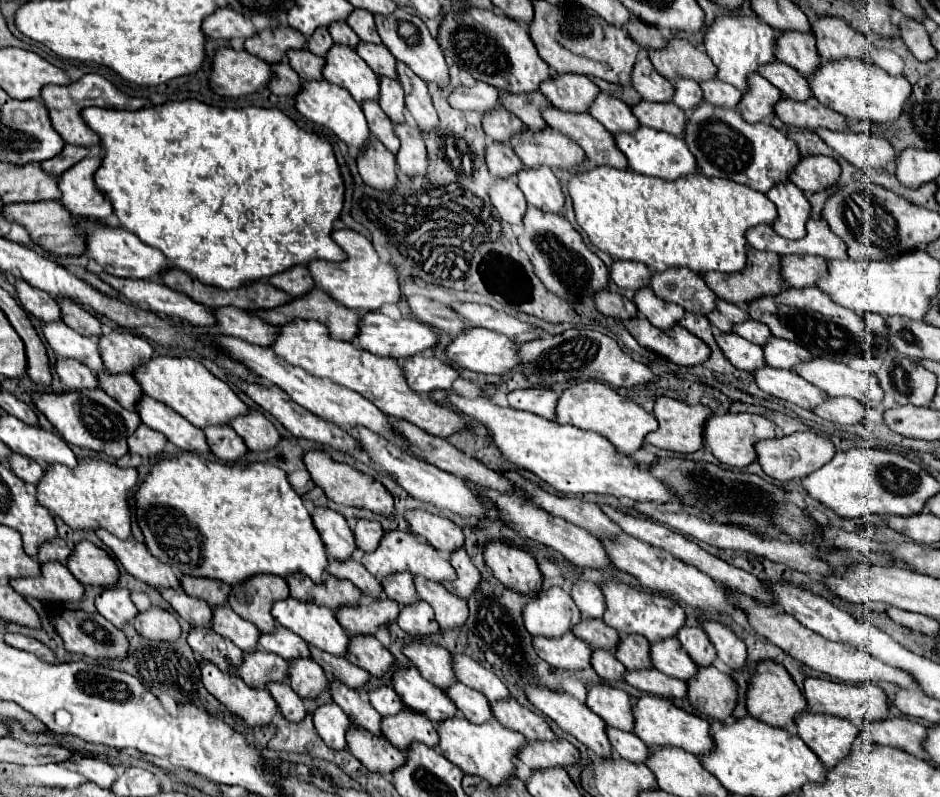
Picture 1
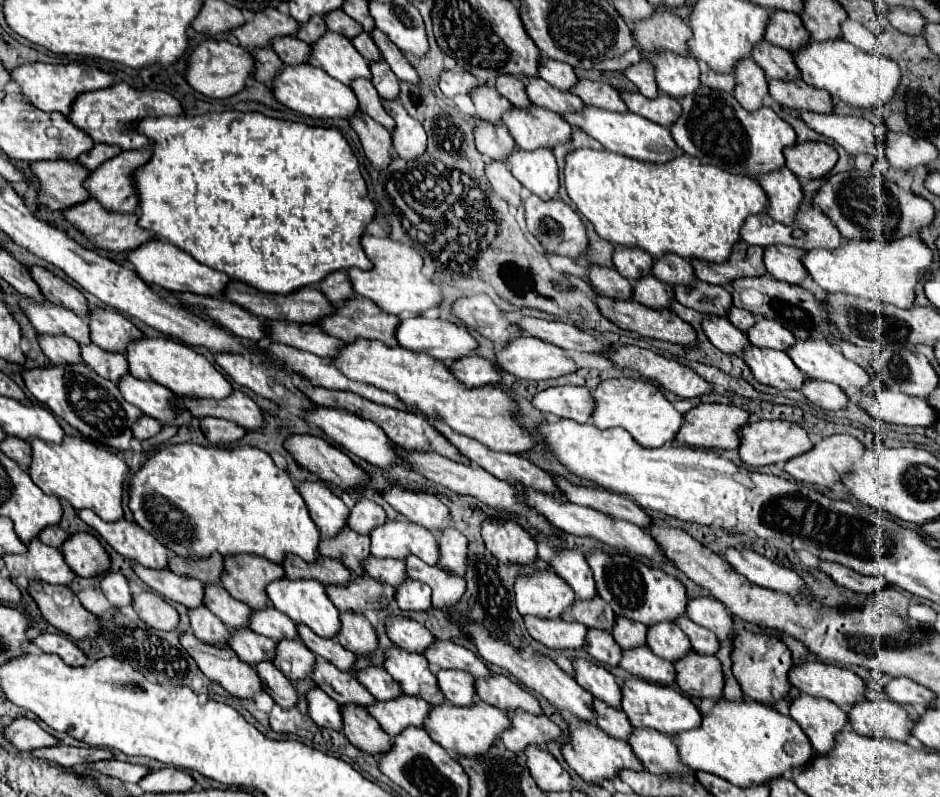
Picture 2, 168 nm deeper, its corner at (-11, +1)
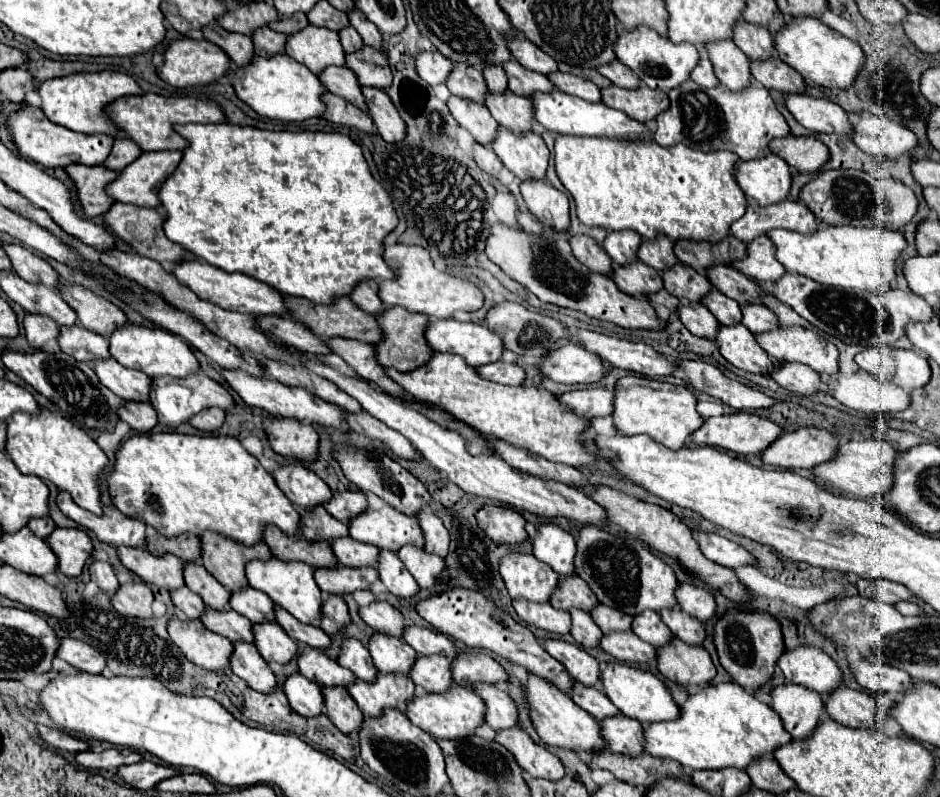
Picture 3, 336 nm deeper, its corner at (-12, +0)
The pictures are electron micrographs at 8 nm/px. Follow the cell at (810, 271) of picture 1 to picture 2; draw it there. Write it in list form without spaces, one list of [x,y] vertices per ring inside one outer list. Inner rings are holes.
[[[769,246],[765,248],[765,266],[767,272],[789,284],[803,284],[803,280],[809,276],[805,272],[805,266],[801,264],[801,256],[805,256],[803,250],[789,248],[789,246]]]

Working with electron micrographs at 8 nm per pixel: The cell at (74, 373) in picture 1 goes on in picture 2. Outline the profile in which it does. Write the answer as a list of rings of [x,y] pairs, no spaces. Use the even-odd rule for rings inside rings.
[[[41,334],[39,336],[41,348],[45,352],[45,356],[55,364],[81,364],[81,348],[75,340],[67,338],[67,336],[47,336]]]

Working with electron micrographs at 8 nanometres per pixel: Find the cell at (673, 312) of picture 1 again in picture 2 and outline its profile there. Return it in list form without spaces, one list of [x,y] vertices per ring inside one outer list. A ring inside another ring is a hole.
[[[645,276],[643,280],[637,280],[633,286],[633,300],[649,306],[653,310],[667,310],[669,304],[675,300],[673,286],[663,284],[661,280],[653,276]]]

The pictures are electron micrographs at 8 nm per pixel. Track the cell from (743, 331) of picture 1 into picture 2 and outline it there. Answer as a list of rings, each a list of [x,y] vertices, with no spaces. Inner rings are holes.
[[[731,308],[729,310],[729,320],[731,324],[735,324],[741,332],[747,332],[751,328],[751,324],[755,322],[755,316],[749,312],[749,310],[743,310],[743,308]]]

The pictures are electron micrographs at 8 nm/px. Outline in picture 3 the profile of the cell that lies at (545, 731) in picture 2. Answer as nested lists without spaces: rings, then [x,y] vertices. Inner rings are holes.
[[[472,685],[472,689],[486,701],[486,723],[494,731],[510,729],[518,725],[518,711],[514,701],[508,697],[508,693],[498,685]]]

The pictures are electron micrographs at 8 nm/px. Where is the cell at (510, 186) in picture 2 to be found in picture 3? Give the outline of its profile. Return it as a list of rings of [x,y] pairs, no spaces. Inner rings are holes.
[[[474,143],[474,161],[482,171],[486,171],[492,177],[496,177],[496,173],[502,167],[502,161],[498,159],[498,155],[490,147],[484,147],[480,143]]]

